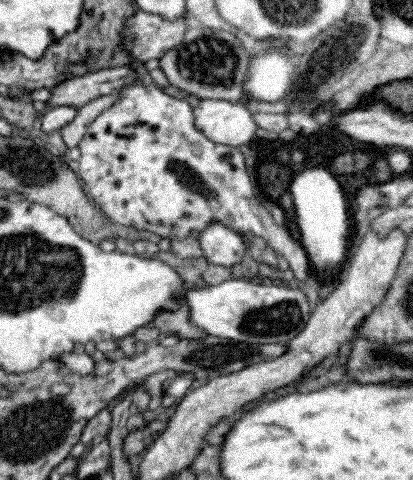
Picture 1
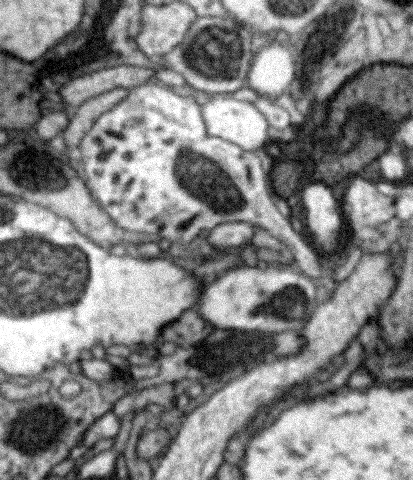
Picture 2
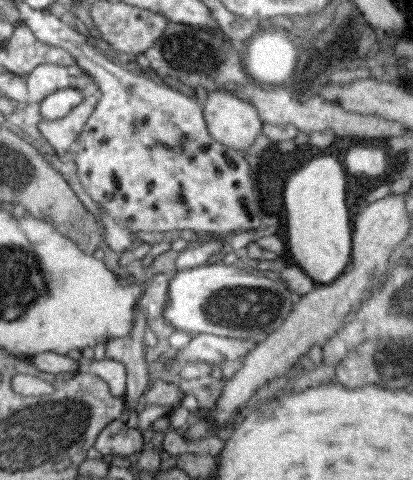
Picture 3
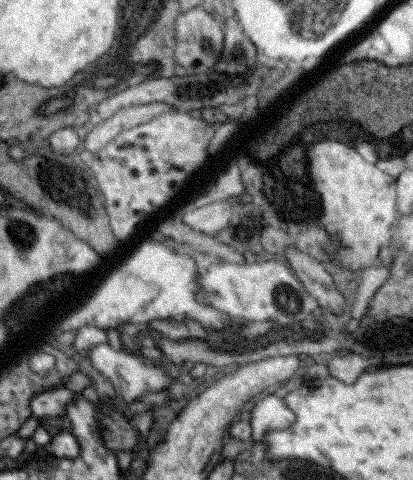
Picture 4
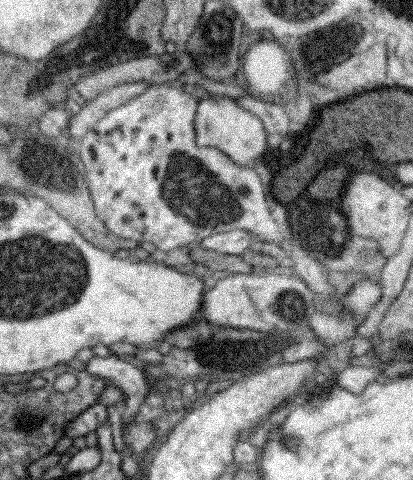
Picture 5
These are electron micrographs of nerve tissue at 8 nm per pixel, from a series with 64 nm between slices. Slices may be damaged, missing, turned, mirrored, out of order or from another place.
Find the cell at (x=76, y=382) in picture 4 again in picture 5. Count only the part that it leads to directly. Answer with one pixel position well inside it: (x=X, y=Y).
(x=113, y=397)

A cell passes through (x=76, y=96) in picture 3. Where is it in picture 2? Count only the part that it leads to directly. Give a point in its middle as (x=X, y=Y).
(x=53, y=124)

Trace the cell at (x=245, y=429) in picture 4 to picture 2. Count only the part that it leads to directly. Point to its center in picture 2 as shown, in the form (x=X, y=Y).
(x=234, y=454)

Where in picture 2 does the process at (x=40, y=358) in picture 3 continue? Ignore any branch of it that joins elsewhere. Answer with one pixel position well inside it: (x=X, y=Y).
(x=96, y=369)

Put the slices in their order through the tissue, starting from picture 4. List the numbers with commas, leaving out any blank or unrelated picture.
4, 5, 2, 1, 3

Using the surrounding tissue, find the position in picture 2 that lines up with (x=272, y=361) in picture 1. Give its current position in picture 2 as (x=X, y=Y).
(x=271, y=358)

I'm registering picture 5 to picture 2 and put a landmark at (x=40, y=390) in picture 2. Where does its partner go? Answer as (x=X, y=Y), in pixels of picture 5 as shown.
(x=34, y=385)

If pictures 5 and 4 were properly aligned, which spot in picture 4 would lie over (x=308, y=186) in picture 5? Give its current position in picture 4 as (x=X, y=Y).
(x=278, y=151)

